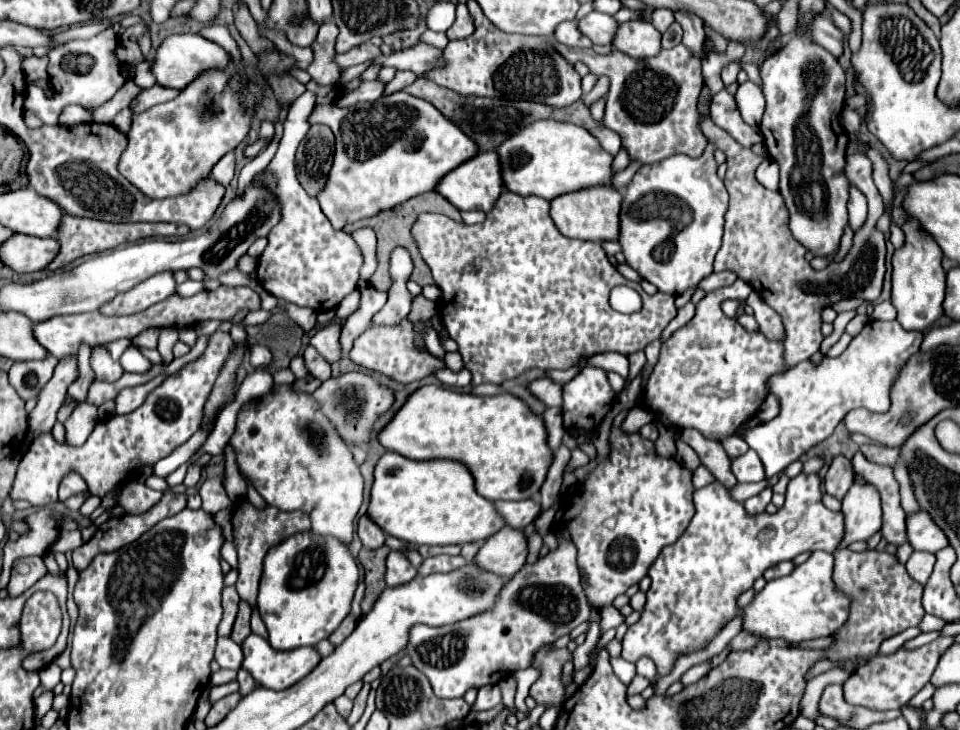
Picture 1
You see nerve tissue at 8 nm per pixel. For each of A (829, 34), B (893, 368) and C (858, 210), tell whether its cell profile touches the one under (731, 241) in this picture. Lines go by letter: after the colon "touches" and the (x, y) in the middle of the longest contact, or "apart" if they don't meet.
A: apart
B: touches (797, 364)
C: touches (867, 204)

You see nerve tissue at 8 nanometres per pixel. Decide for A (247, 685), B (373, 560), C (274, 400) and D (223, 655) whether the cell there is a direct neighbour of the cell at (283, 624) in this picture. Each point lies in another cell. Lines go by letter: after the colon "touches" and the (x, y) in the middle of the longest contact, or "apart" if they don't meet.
A: apart
B: touches (360, 568)
C: touches (330, 535)
D: apart

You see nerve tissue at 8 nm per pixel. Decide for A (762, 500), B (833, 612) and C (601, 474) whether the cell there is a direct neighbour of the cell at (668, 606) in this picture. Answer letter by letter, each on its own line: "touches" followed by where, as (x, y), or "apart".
A: touches (750, 514)
B: touches (823, 550)
C: touches (679, 536)

